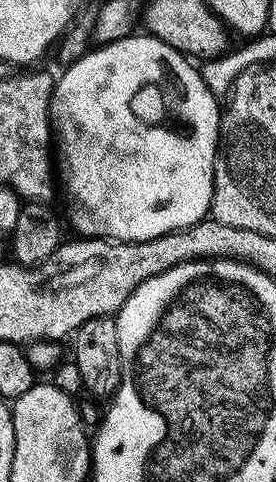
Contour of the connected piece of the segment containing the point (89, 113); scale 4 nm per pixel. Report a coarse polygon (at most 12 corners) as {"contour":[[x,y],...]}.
{"contour":[[146,32],[51,96],[88,238],[204,221],[220,99]]}

